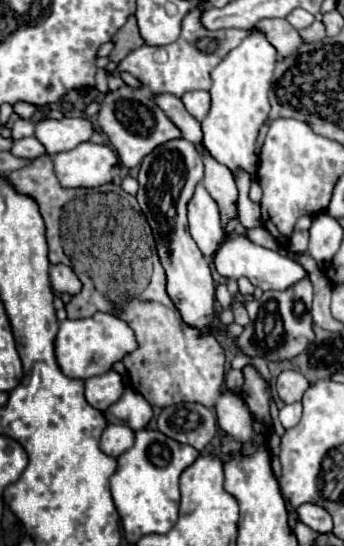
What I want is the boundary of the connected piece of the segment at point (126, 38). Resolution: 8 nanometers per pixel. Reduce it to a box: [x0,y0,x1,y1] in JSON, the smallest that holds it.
[109,17,145,63]

